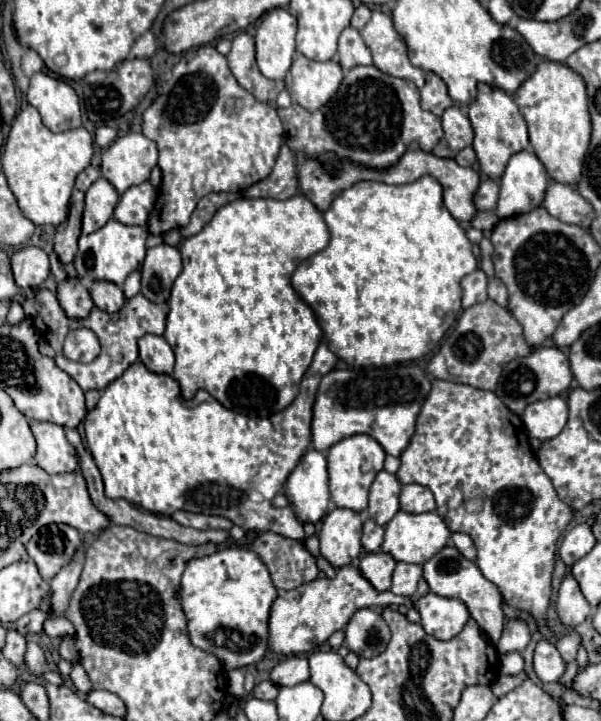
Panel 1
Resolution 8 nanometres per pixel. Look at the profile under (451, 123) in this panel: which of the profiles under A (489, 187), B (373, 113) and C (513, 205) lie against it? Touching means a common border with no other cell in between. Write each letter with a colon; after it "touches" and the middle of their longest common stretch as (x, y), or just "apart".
A: apart
B: touches (442, 127)
C: apart

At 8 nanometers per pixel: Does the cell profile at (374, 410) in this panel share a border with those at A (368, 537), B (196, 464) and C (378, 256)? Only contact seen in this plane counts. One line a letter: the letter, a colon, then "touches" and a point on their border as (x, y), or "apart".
A: apart
B: touches (313, 402)
C: touches (384, 366)

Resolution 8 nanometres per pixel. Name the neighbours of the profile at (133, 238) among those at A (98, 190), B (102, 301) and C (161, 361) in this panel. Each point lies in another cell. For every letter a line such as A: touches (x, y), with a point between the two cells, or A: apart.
A: touches (98, 229)
B: touches (107, 281)
C: apart

